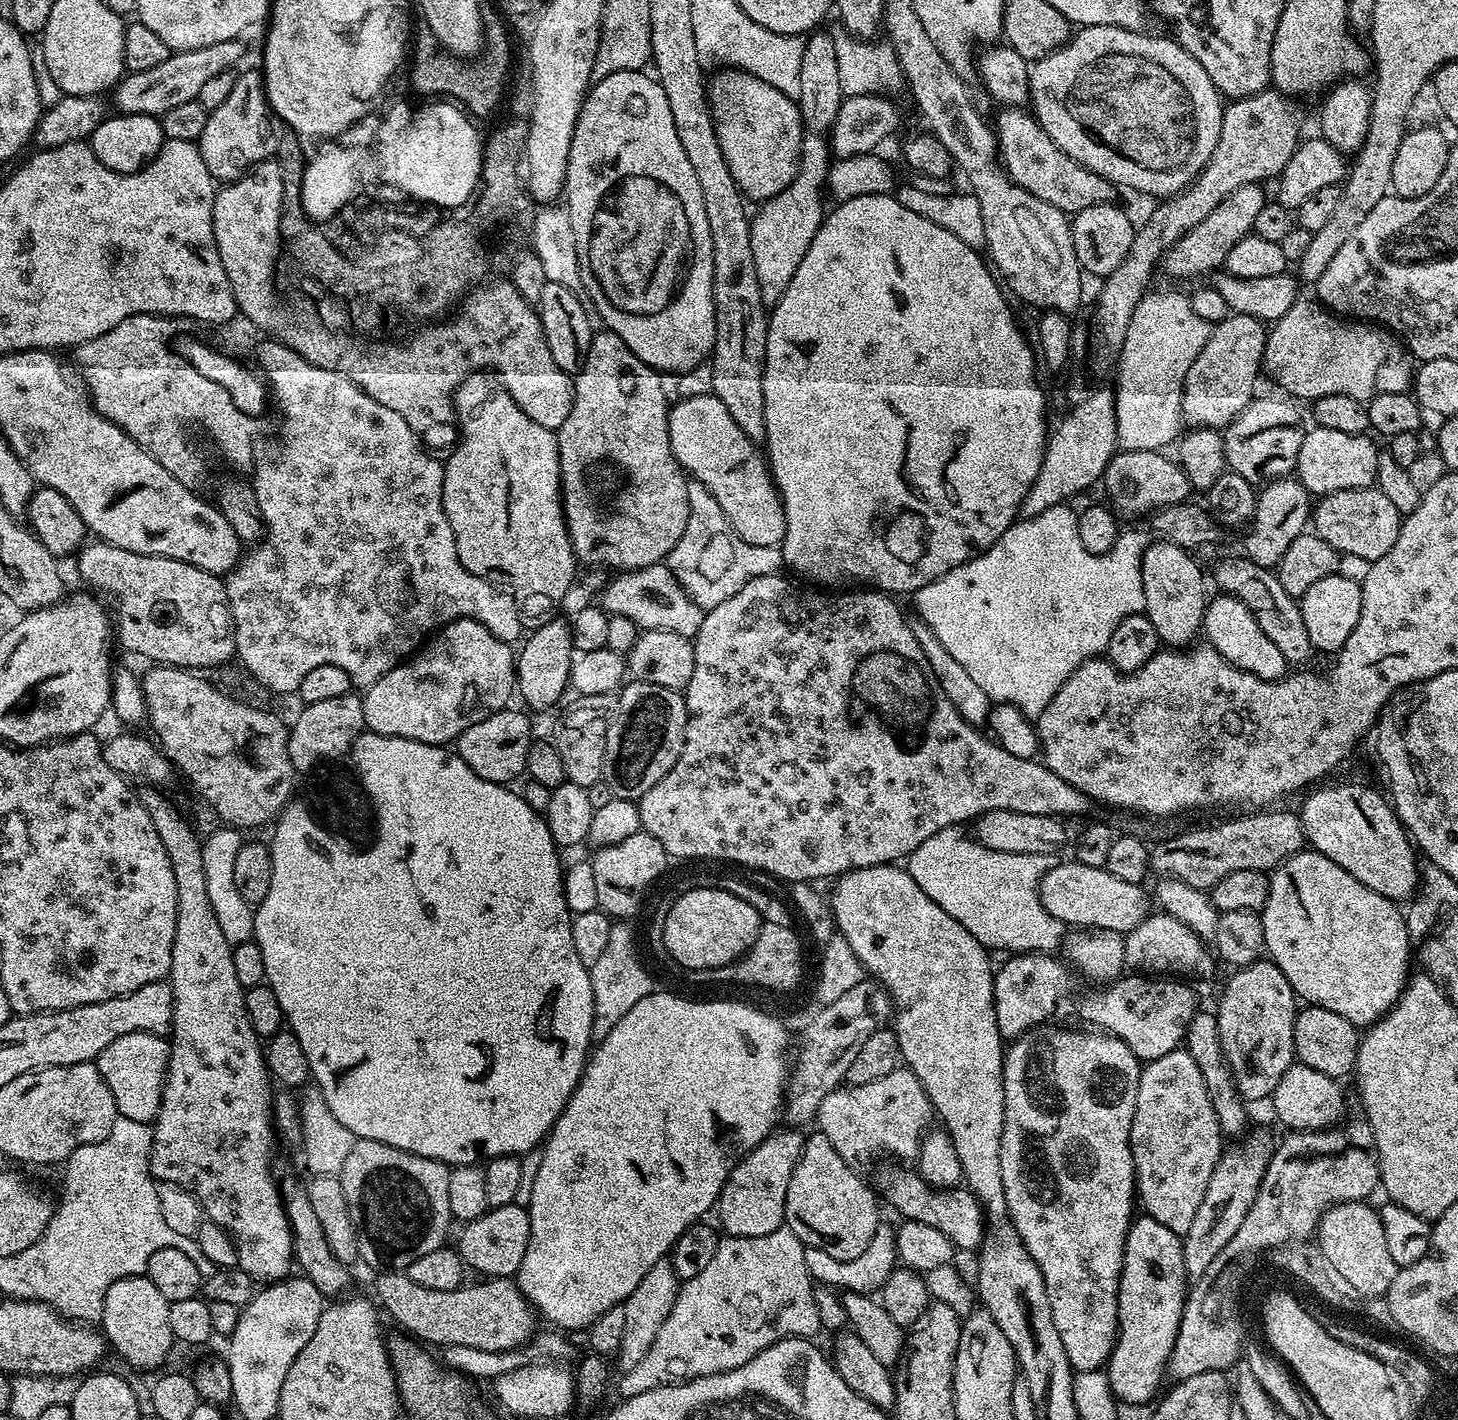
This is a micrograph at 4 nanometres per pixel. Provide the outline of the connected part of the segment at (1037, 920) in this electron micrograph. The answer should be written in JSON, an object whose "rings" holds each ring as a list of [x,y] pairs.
{"rings":[[[959,827],[938,830],[934,838],[926,838],[926,842],[906,858],[906,871],[918,886],[922,886],[922,894],[934,898],[950,918],[962,922],[962,926],[966,926],[966,930],[970,930],[970,934],[974,934],[974,938],[989,950],[1009,948],[1012,954],[1055,953],[1066,939],[1066,925],[1051,916],[1040,901],[1040,880],[1052,867],[1053,857],[990,850],[975,838],[967,840],[960,832],[963,831]]]}

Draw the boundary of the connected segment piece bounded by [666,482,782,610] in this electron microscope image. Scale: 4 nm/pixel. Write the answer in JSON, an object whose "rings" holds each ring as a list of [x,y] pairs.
{"rings":[[[692,482],[688,486],[686,530],[682,530],[682,538],[670,550],[666,563],[684,592],[701,610],[707,610],[738,594],[746,582],[777,575],[782,568],[782,552],[779,547],[750,546],[732,529],[726,514],[722,514],[722,506],[718,506],[706,486]]]}

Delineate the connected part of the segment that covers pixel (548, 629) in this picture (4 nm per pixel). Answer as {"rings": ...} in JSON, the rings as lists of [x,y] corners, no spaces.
{"rings":[[[552,620],[549,624],[540,624],[529,634],[528,641],[526,640],[527,636],[514,656],[516,662],[514,688],[518,696],[529,704],[527,705],[529,709],[548,708],[551,704],[558,703],[564,688],[566,690],[569,687],[569,670],[574,656],[569,621]]]}

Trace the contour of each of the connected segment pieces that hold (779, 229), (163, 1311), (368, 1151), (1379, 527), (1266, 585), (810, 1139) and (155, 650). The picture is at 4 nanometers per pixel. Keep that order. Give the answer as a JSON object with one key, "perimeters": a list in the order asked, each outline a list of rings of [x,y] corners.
{"perimeters":[[[[813,31],[804,40],[804,53],[798,74],[798,105],[803,127],[807,131],[803,133],[797,176],[777,196],[761,203],[750,220],[750,250],[754,250],[754,270],[758,274],[758,286],[762,302],[766,306],[777,304],[786,286],[790,286],[794,270],[798,270],[802,258],[806,258],[806,250],[818,234],[826,215],[824,191],[828,182],[830,149],[829,137],[825,133],[838,116],[845,94],[838,82],[838,58],[833,33],[820,31]]],[[[147,1275],[127,1276],[106,1290],[102,1318],[98,1321],[102,1335],[132,1368],[156,1368],[174,1345],[170,1330],[170,1303]]],[[[357,1139],[354,1150],[346,1158],[339,1175],[342,1182],[342,1194],[346,1194],[346,1206],[350,1210],[350,1218],[354,1222],[354,1230],[358,1238],[359,1259],[365,1260],[375,1270],[407,1270],[410,1262],[422,1258],[422,1254],[430,1254],[430,1250],[438,1250],[445,1247],[448,1236],[448,1227],[454,1224],[452,1211],[450,1210],[450,1168],[449,1165],[438,1162],[434,1158],[422,1158],[413,1152],[398,1150],[394,1146],[386,1146],[386,1142],[374,1142],[373,1140]]],[[[1377,486],[1358,490],[1338,490],[1319,497],[1310,513],[1310,524],[1316,535],[1321,536],[1341,554],[1358,554],[1358,558],[1377,560],[1398,542],[1402,515],[1393,502]]],[[[1247,558],[1240,560],[1224,560],[1216,568],[1216,584],[1221,593],[1236,596],[1254,614],[1262,632],[1278,650],[1287,658],[1289,665],[1304,666],[1314,649],[1310,642],[1310,634],[1306,634],[1306,622],[1302,622],[1302,610],[1299,603],[1286,590],[1282,590],[1282,582],[1278,582],[1275,571],[1263,568]]],[[[816,1130],[816,1131],[813,1131],[813,1136],[809,1135],[807,1137],[807,1139],[805,1139],[804,1149],[802,1150],[802,1154],[798,1158],[798,1166],[794,1166],[794,1174],[790,1174],[790,1186],[786,1186],[786,1206],[785,1206],[784,1224],[794,1234],[798,1234],[798,1238],[800,1239],[800,1241],[802,1241],[802,1243],[805,1244],[805,1246],[807,1246],[809,1249],[817,1248],[818,1251],[825,1252],[825,1254],[828,1255],[828,1256],[825,1256],[825,1257],[827,1257],[827,1259],[829,1261],[832,1261],[832,1262],[839,1262],[839,1261],[842,1261],[842,1260],[853,1260],[854,1258],[858,1258],[858,1254],[862,1254],[862,1252],[864,1250],[866,1250],[866,1248],[868,1246],[870,1246],[870,1240],[872,1238],[874,1238],[874,1234],[878,1230],[878,1226],[880,1225],[880,1223],[882,1223],[882,1216],[880,1216],[880,1204],[881,1204],[881,1201],[878,1199],[878,1196],[877,1196],[878,1201],[876,1201],[876,1196],[875,1196],[874,1193],[871,1192],[870,1189],[868,1189],[867,1182],[864,1181],[863,1178],[860,1177],[859,1174],[856,1173],[856,1172],[859,1172],[859,1171],[857,1171],[857,1169],[855,1167],[853,1167],[853,1165],[847,1164],[847,1162],[845,1162],[845,1160],[842,1158],[842,1154],[838,1154],[838,1150],[834,1150],[834,1146],[830,1146],[830,1138],[826,1138],[825,1136],[822,1135],[822,1133],[819,1130]]],[[[103,542],[92,543],[86,548],[88,580],[96,588],[120,592],[120,621],[117,624],[115,621],[114,632],[120,635],[120,644],[126,651],[149,656],[160,666],[189,670],[216,668],[236,656],[236,634],[232,626],[232,612],[228,608],[228,589],[221,577],[189,564],[187,560],[139,556],[137,552],[123,552]]]]}

